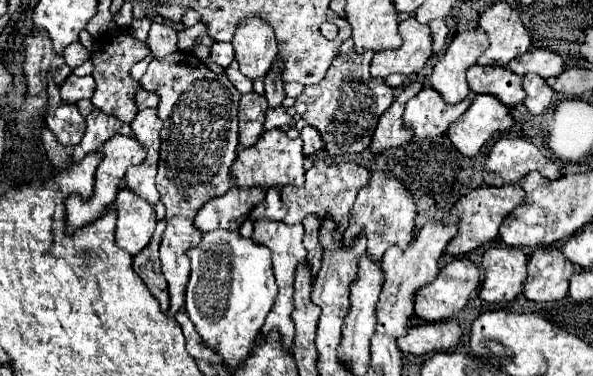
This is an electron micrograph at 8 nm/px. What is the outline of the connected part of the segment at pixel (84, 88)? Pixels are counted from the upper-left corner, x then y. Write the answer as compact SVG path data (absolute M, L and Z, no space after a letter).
M70 74L60 86L60 96L66 104L74 104L82 98L90 98L94 94L94 78L92 76L76 76Z

